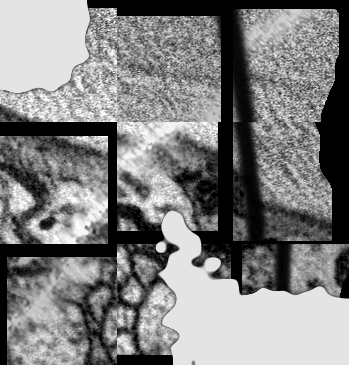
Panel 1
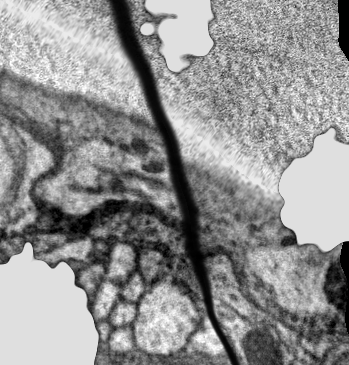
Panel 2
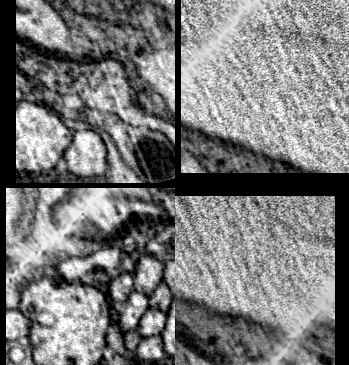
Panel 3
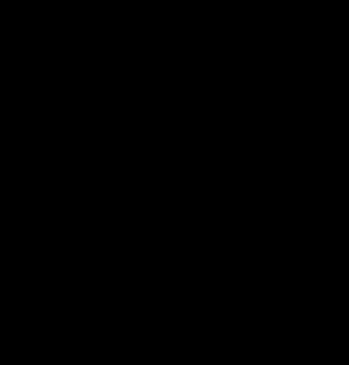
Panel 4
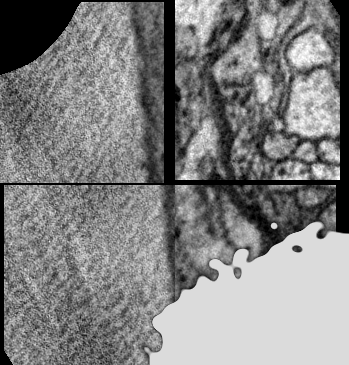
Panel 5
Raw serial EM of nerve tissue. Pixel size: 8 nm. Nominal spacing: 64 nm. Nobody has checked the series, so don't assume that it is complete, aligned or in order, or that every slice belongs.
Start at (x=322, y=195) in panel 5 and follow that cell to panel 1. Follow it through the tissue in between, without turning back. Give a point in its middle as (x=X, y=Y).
(x=98, y=301)

